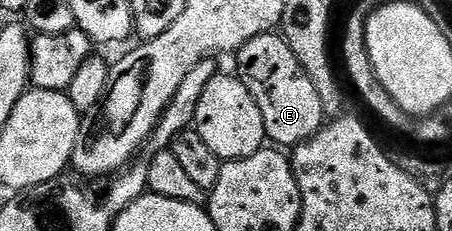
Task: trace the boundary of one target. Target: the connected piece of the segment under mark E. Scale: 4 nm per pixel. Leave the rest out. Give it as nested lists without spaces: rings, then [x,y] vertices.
[[[271,31],[258,34],[258,38],[250,38],[250,42],[243,44],[239,52],[235,53],[234,60],[235,75],[242,86],[250,90],[250,98],[258,102],[258,110],[262,110],[264,135],[273,145],[291,150],[318,134],[318,130],[324,127],[326,117],[322,98],[318,98],[314,82],[310,82],[298,58],[294,58],[294,50],[290,50],[283,35]]]

